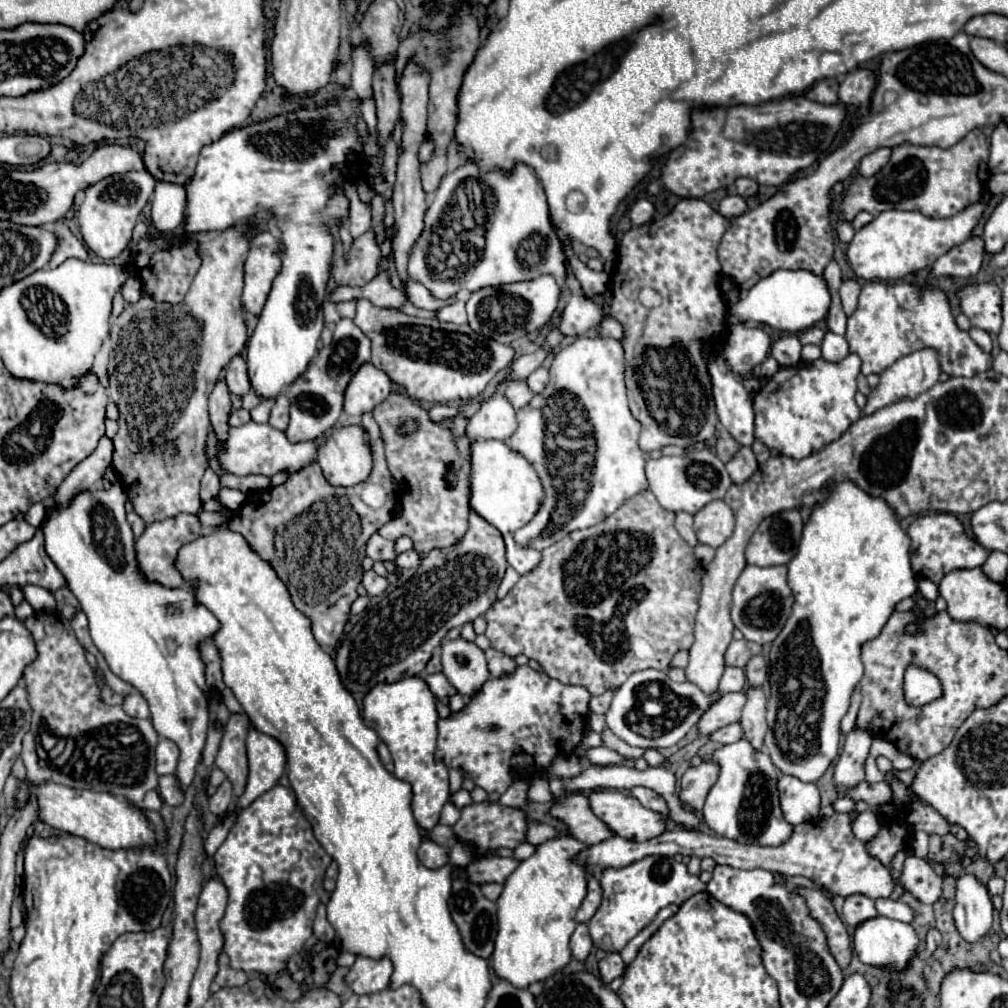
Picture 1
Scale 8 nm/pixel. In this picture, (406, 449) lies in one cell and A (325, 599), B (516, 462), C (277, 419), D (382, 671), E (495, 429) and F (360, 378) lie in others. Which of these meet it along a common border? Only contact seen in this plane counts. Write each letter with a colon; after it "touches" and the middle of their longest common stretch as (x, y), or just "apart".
A: touches (385, 524)
B: touches (469, 475)
C: apart
D: touches (455, 542)
E: touches (464, 431)
F: touches (381, 402)

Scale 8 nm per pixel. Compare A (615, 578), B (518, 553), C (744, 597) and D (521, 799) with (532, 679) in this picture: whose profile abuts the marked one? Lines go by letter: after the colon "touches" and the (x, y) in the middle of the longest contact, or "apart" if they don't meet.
A: touches (568, 683)
B: apart
C: apart
D: touches (510, 786)

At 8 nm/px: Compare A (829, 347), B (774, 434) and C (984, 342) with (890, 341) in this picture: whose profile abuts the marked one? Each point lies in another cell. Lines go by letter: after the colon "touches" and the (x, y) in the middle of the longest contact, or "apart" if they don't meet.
A: touches (847, 343)
B: touches (858, 358)
C: touches (977, 344)

